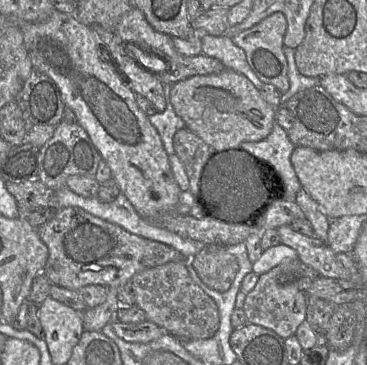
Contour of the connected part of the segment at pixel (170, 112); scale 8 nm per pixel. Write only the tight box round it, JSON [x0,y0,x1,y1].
[148,84,185,157]

